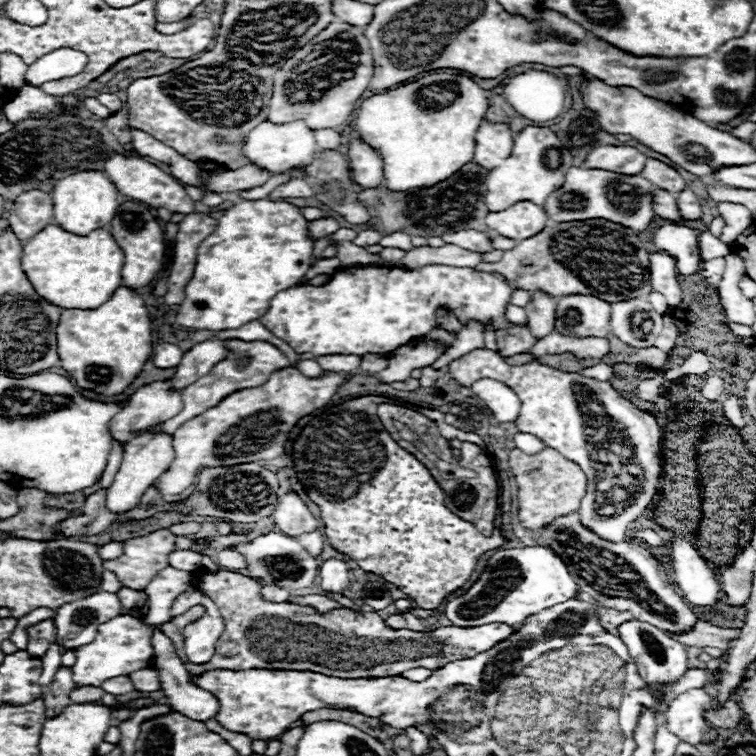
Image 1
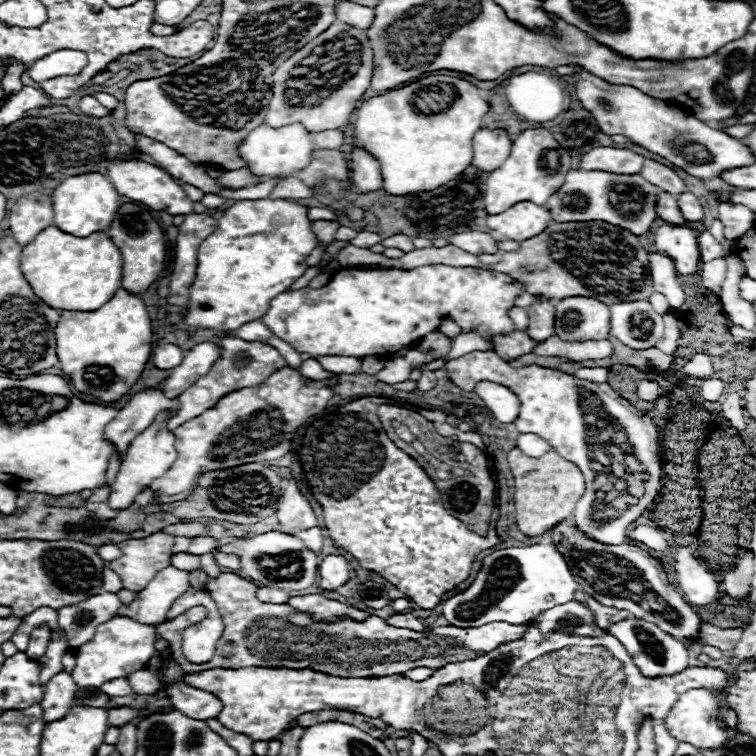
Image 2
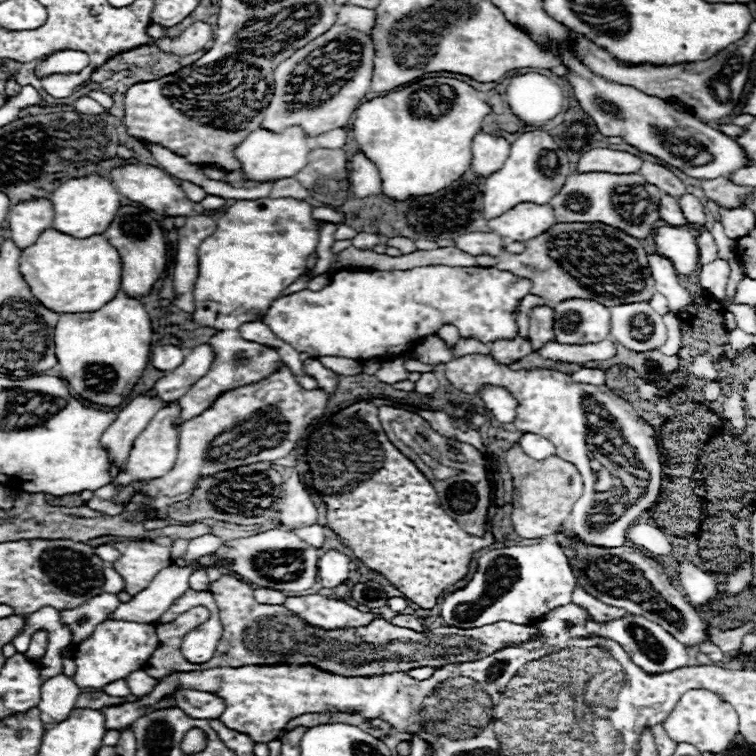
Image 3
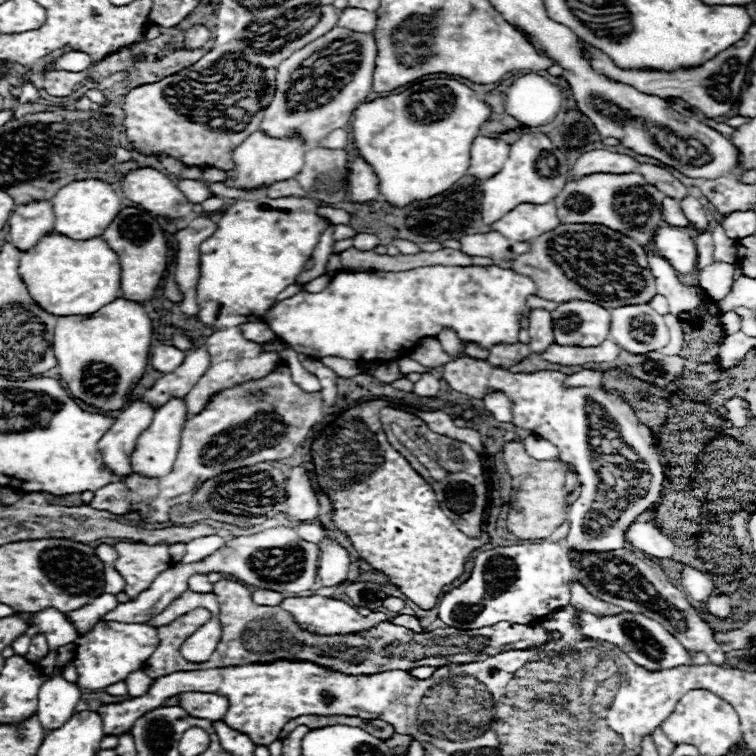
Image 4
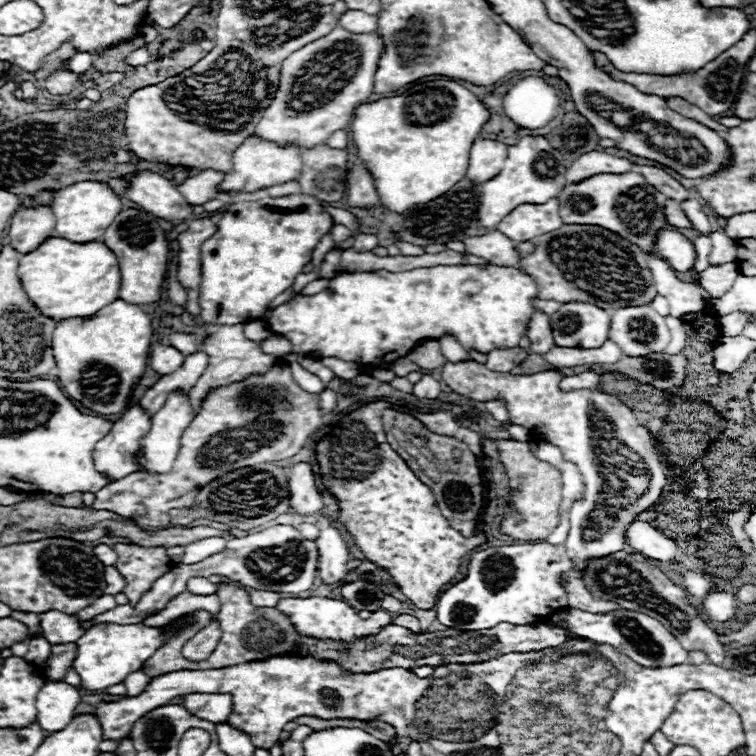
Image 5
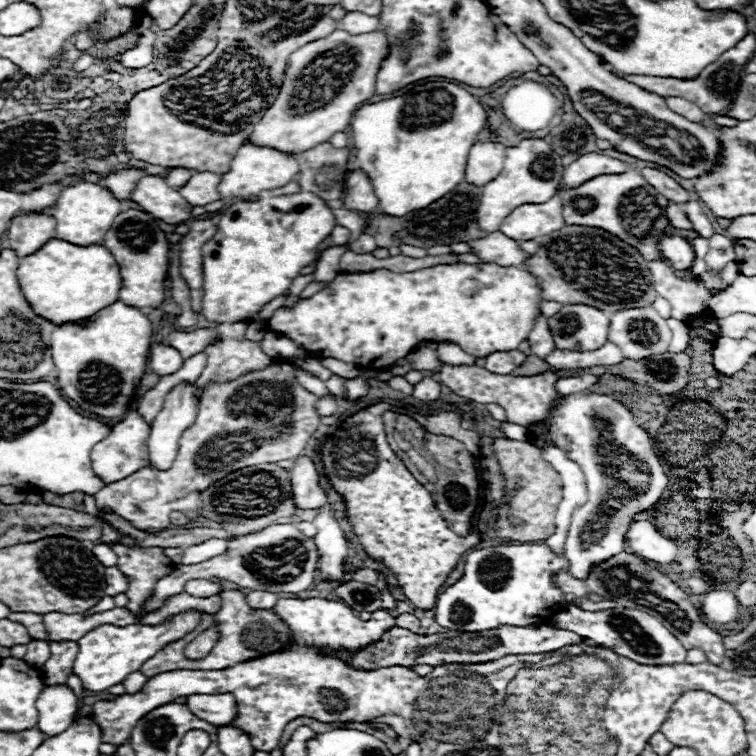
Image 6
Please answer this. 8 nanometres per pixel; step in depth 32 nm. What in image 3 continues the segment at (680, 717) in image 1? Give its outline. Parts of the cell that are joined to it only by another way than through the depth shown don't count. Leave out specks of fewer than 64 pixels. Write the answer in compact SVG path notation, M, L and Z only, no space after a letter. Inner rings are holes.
M690 690L686 692L678 704L674 706L674 710L670 712L670 716L664 720L664 730L666 734L680 742L688 742L694 744L700 752L710 752L710 754L720 754L724 752L730 742L740 734L738 730L738 714L734 712L734 708L724 702L720 696L708 692L708 690Z

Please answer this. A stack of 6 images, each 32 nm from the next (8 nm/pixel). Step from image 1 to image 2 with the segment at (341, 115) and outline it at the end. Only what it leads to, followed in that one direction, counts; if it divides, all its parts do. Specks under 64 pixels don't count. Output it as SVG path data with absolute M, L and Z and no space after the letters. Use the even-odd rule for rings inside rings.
M334 22L322 36L316 36L304 48L296 50L274 72L274 96L270 100L264 124L282 128L300 122L312 134L348 124L356 102L364 96L372 78L374 52L362 30Z

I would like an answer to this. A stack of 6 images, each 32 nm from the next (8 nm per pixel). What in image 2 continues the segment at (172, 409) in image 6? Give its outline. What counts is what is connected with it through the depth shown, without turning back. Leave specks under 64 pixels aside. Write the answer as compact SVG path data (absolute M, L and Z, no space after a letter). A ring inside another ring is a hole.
M162 412L162 416L156 416L154 424L150 424L150 428L146 428L142 434L138 434L130 448L128 448L128 454L120 466L120 472L112 484L112 496L110 496L110 506L112 508L128 508L134 498L158 476L164 476L170 466L174 464L176 460L176 436L172 430L168 430L168 420L170 416L166 412Z

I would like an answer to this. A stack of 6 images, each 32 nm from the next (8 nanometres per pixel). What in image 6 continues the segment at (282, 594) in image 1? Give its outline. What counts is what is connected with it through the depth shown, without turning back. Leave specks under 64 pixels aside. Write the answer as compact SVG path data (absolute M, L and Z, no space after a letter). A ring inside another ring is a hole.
M252 590L246 594L246 602L250 608L254 610L268 610L268 608L274 608L278 600L278 594L274 592L262 592L262 590Z

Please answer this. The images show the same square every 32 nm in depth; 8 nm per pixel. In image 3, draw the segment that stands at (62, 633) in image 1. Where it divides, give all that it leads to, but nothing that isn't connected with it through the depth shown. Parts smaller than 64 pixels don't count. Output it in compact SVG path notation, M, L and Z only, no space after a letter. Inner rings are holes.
M98 594L94 596L90 602L74 608L74 610L64 610L62 620L70 626L74 640L72 644L80 644L80 640L86 640L90 636L90 632L94 632L94 628L104 622L108 618L110 612L114 612L114 608L118 608L120 600L116 594Z

